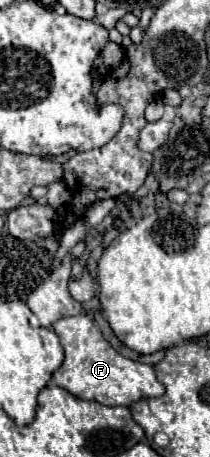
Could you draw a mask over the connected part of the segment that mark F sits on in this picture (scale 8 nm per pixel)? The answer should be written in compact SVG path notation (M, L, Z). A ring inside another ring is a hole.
M88 314L62 318L54 322L52 328L64 348L64 362L52 374L52 380L72 396L80 400L94 400L106 406L130 406L142 398L156 398L164 394L164 386L158 382L154 368L118 354L102 338L102 332Z

